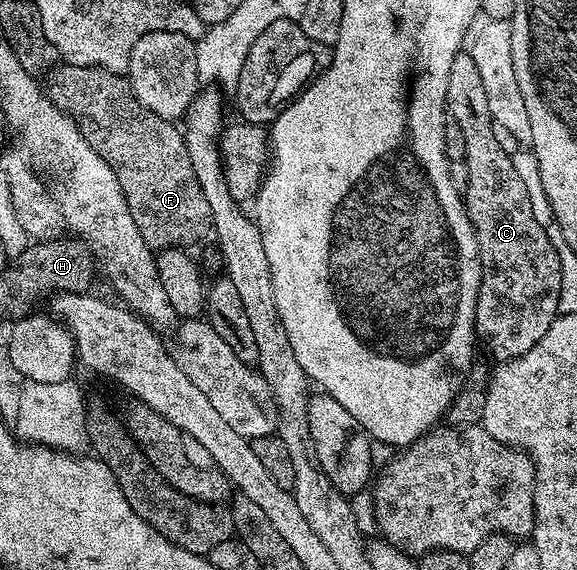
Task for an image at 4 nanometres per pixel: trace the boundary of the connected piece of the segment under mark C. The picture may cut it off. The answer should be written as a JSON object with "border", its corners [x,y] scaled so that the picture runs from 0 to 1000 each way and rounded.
{"border":[[[799,88],[785,102],[785,116],[778,116],[778,151],[775,153],[775,186],[773,202],[785,207],[785,214],[792,214],[792,221],[799,228],[799,237],[806,240],[806,277],[813,298],[813,333],[806,339],[806,356],[809,360],[809,381],[823,405],[827,418],[827,432],[830,433],[830,465],[837,475],[837,491],[830,498],[830,514],[827,516],[827,537],[823,539],[823,595],[837,611],[853,625],[849,630],[858,635],[887,632],[889,628],[903,628],[903,621],[917,621],[917,614],[924,614],[924,607],[931,607],[931,600],[938,600],[938,593],[945,588],[945,579],[951,579],[951,572],[962,563],[964,554],[971,553],[967,544],[967,523],[972,511],[972,453],[967,451],[967,439],[960,435],[958,426],[948,416],[943,395],[934,395],[934,386],[927,381],[927,365],[920,360],[920,344],[913,339],[908,311],[896,305],[896,298],[889,298],[889,284],[886,282],[886,267],[872,261],[865,254],[860,226],[854,223],[854,212],[847,200],[847,177],[841,167],[841,149],[834,146],[834,128],[827,123],[827,114],[820,111],[815,89]]]}

